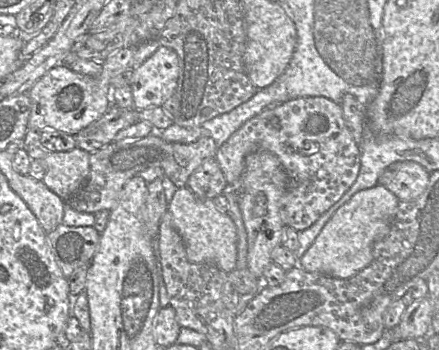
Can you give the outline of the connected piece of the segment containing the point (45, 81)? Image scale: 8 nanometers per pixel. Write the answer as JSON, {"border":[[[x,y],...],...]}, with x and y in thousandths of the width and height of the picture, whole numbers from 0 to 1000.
{"border":[[[271,140],[232,177],[232,206],[219,220],[169,206],[146,183],[98,214],[66,257],[68,329],[64,369],[93,377],[125,369],[164,389],[228,337],[251,306],[253,226],[285,197],[305,197],[305,140]]]}

